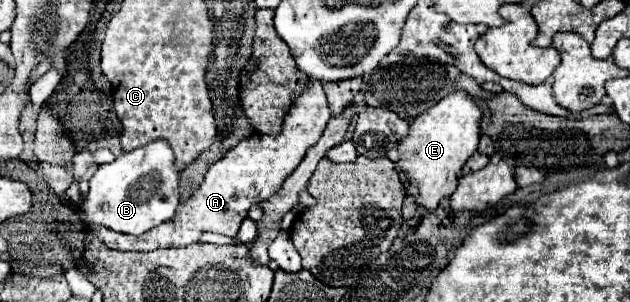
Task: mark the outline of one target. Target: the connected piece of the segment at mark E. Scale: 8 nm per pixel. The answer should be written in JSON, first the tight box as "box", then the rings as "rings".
{"box":[397,92,481,212],"rings":[[[455,92],[413,120],[409,134],[397,144],[397,170],[405,174],[407,182],[403,184],[403,190],[405,194],[413,196],[417,206],[433,212],[443,198],[453,194],[463,164],[477,150],[481,114],[481,108],[477,108],[467,92]]]}

